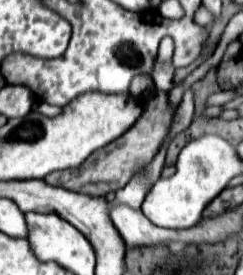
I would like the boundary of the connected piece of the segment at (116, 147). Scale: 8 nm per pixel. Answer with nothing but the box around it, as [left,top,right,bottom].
[48,91,174,195]

